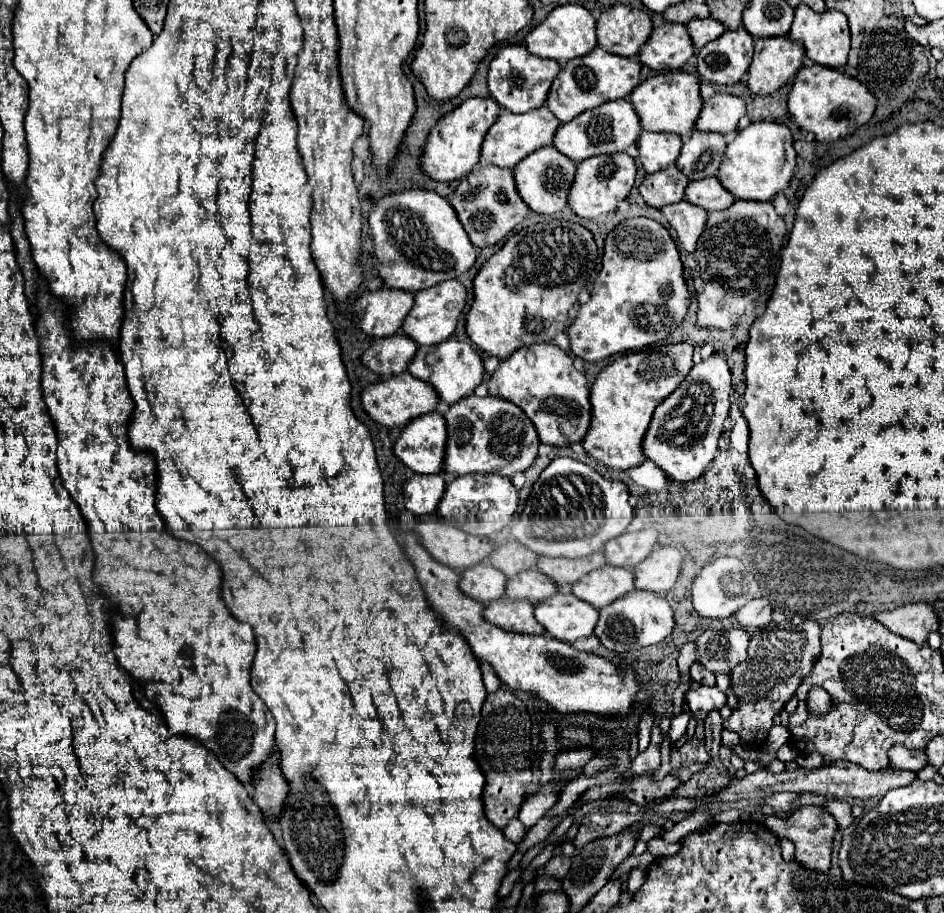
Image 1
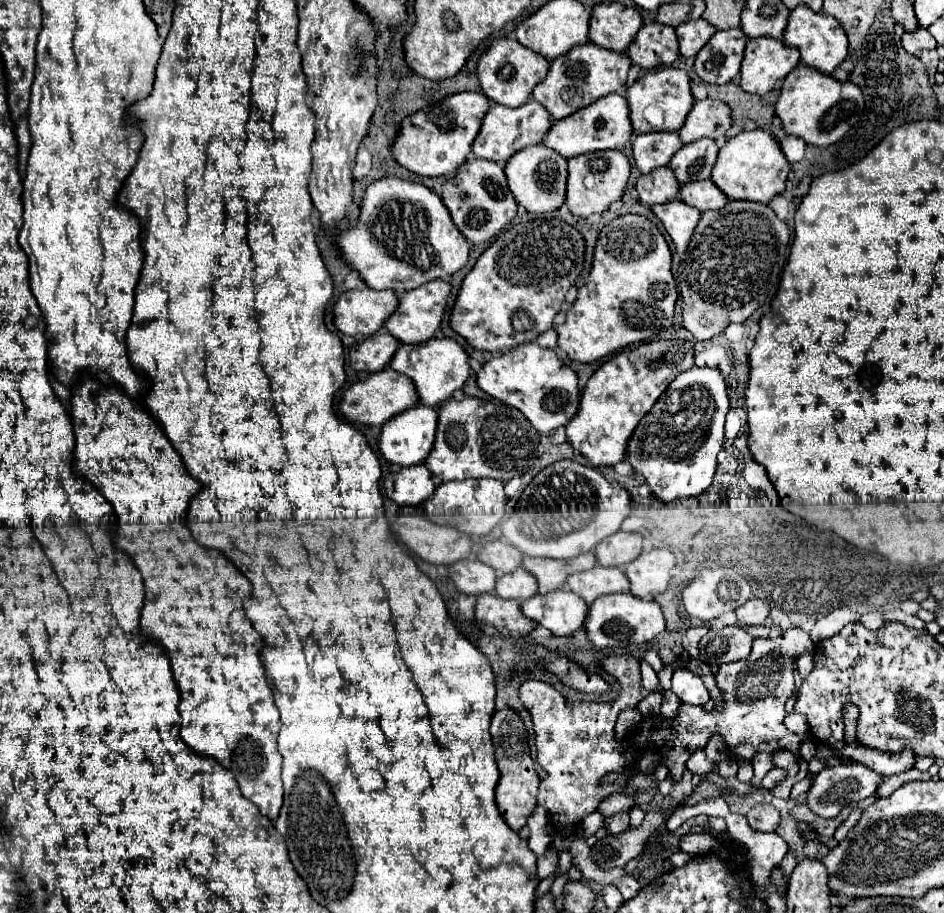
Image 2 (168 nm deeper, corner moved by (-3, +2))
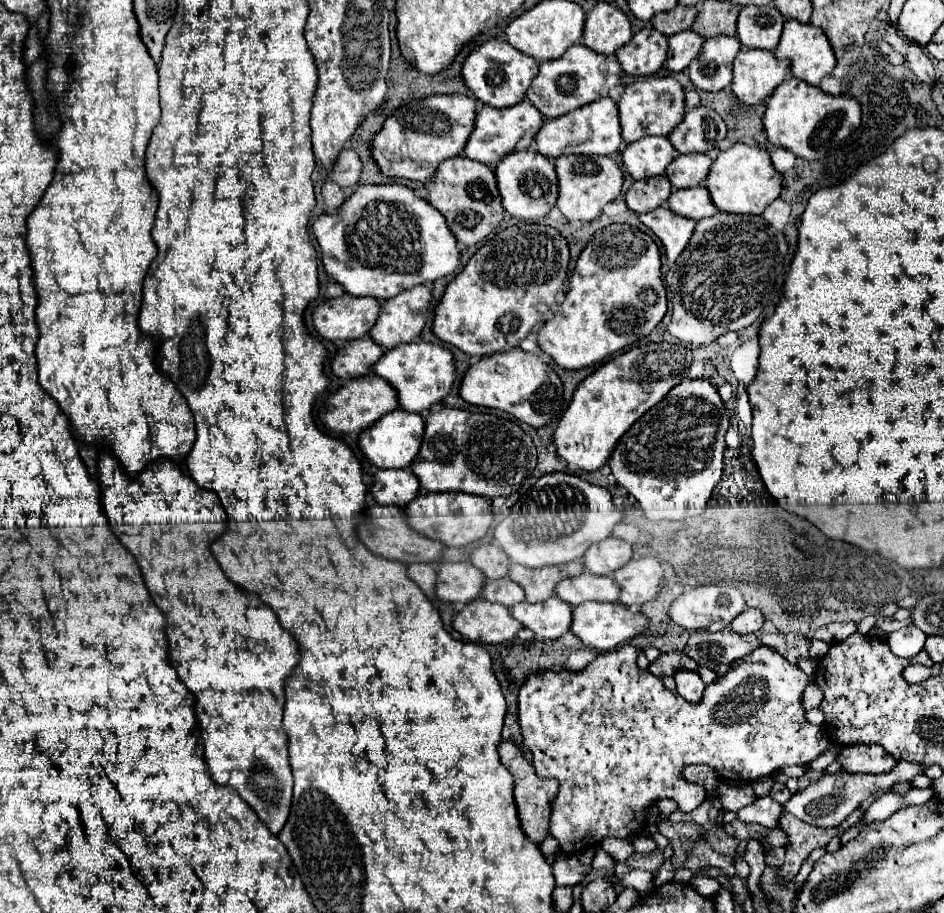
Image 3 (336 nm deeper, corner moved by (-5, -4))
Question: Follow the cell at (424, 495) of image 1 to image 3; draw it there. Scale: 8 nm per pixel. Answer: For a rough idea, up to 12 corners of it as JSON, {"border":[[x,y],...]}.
{"border":[[380,470],[370,494],[382,506],[410,504],[420,482],[406,470]]}

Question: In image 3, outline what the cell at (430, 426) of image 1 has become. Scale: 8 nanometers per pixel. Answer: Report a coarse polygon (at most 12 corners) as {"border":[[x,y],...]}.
{"border":[[394,410],[360,434],[378,468],[408,468],[424,418]]}

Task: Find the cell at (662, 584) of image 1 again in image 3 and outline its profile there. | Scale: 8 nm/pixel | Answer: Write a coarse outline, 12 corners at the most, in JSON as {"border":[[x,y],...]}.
{"border":[[658,558],[630,560],[614,574],[620,602],[642,606],[658,596]]}

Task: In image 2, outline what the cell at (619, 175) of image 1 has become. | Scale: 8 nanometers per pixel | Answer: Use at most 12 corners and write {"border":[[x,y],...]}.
{"border":[[618,150],[568,158],[566,204],[602,214],[620,200],[630,162]]}

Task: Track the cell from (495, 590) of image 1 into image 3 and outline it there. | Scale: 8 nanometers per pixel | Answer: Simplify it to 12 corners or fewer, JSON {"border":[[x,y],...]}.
{"border":[[442,562],[436,594],[472,602],[486,584],[470,562]]}

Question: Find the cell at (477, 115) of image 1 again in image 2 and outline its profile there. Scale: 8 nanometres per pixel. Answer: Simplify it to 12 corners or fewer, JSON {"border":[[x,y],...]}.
{"border":[[446,96],[400,122],[394,160],[418,176],[462,166],[490,100]]}

